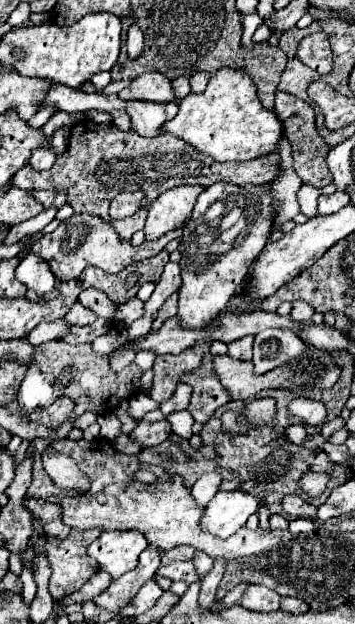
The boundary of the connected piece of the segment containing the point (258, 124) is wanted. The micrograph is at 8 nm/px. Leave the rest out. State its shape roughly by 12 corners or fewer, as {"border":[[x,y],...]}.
{"border":[[244,69],[180,99],[164,131],[216,161],[270,155],[284,135]]}

